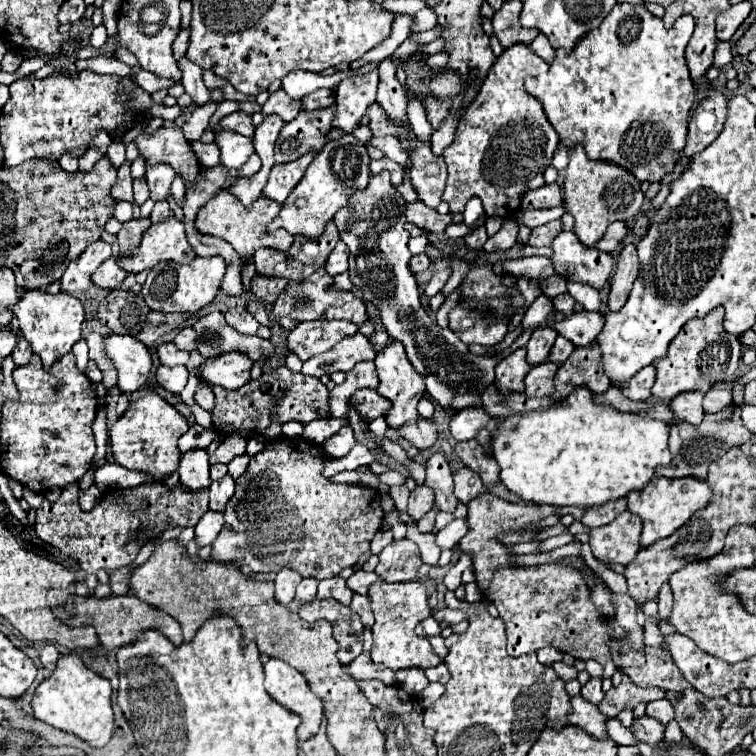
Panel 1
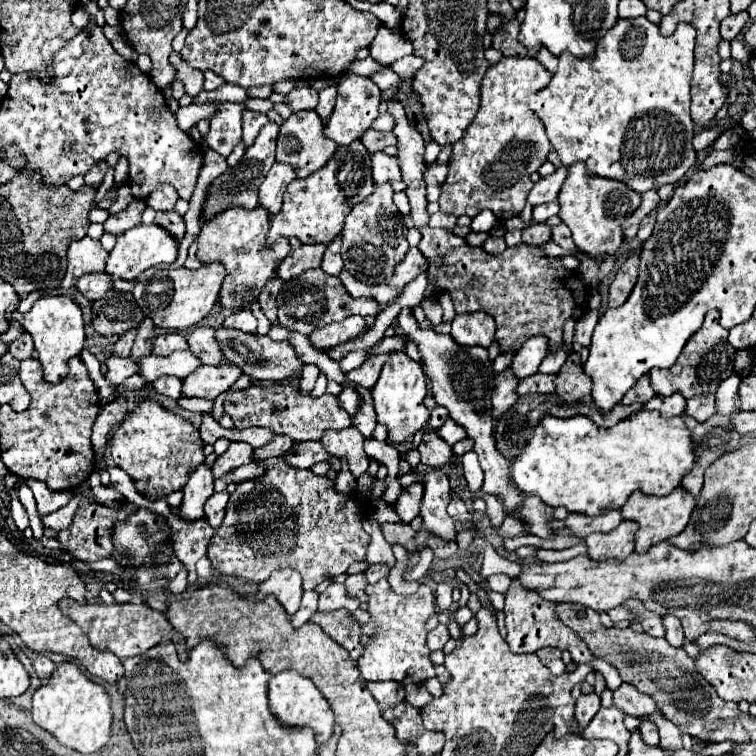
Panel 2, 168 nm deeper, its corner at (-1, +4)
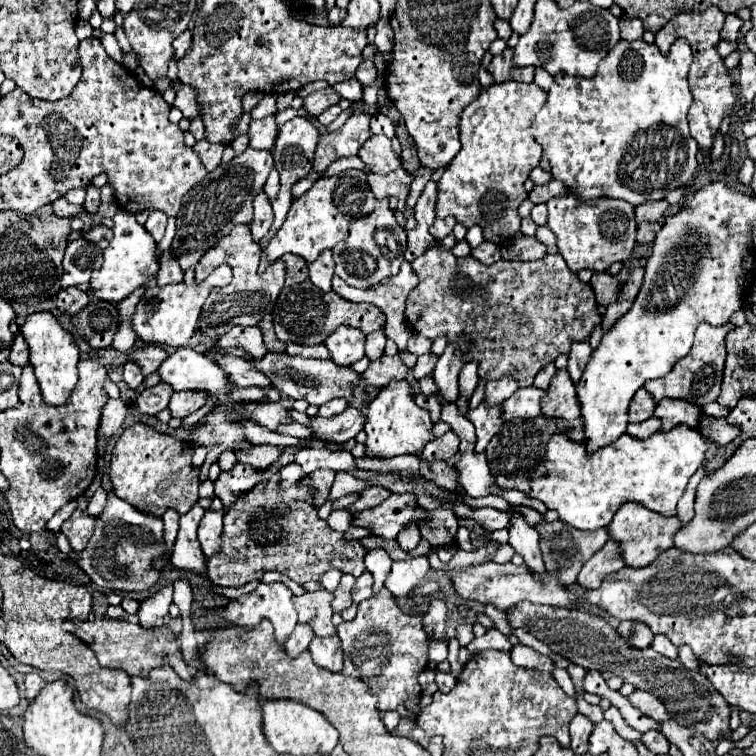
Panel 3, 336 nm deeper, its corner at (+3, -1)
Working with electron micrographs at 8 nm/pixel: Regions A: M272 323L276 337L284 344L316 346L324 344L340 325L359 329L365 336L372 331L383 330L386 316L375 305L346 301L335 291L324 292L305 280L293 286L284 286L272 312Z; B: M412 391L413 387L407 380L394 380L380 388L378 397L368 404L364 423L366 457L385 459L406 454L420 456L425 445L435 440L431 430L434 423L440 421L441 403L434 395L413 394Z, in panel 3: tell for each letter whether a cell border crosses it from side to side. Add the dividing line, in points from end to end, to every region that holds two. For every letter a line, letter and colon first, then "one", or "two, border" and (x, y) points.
A: one
B: two, border (412, 393), (411, 396), (414, 402), (424, 408), (434, 422)

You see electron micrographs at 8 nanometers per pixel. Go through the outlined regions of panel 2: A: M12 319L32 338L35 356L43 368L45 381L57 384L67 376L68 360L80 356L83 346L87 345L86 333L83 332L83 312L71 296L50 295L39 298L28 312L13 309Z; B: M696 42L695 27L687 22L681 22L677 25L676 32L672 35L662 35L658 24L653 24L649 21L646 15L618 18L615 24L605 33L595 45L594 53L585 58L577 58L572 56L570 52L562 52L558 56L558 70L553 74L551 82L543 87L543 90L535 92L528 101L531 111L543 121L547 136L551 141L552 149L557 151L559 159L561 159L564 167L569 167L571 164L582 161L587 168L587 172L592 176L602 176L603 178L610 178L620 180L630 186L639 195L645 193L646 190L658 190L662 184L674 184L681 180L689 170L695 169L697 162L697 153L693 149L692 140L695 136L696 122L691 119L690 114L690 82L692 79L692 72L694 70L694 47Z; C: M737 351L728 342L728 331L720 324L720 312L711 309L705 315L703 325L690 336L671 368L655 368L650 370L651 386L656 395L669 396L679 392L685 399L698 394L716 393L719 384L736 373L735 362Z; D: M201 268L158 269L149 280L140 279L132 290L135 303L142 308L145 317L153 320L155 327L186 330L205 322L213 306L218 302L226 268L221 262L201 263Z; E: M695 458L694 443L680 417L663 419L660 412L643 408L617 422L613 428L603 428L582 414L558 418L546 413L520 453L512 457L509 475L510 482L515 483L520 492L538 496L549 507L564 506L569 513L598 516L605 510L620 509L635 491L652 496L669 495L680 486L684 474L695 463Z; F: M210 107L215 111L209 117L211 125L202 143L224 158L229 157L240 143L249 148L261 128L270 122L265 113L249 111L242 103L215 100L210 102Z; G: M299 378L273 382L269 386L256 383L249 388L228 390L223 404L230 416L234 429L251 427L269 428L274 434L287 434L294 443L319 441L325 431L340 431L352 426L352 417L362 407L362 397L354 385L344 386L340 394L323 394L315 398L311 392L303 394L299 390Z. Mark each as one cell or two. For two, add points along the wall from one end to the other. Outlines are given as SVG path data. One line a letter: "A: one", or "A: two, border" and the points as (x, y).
A: one
B: one
C: one
D: one
E: one
F: two, border (245, 109), (241, 113), (242, 142)
G: two, border (337, 396), (338, 404), (352, 416)

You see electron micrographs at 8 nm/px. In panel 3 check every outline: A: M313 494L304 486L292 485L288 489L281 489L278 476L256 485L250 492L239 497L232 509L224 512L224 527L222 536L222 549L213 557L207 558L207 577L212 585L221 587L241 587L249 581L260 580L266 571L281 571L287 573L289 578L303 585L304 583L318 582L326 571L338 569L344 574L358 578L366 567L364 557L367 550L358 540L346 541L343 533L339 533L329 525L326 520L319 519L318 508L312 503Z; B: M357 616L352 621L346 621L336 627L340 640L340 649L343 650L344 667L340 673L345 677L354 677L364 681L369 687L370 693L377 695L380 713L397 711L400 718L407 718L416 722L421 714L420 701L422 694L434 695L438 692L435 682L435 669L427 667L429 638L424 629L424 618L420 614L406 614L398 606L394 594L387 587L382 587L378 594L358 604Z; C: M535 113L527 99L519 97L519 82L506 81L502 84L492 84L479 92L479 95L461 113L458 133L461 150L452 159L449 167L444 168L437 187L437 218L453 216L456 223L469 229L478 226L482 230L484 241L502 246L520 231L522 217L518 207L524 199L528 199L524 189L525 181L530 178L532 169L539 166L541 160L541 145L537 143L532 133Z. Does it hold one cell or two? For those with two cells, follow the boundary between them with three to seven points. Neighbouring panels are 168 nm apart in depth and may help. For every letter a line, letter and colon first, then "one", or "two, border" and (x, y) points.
A: one
B: two, border (427, 667), (417, 678), (422, 693)
C: one

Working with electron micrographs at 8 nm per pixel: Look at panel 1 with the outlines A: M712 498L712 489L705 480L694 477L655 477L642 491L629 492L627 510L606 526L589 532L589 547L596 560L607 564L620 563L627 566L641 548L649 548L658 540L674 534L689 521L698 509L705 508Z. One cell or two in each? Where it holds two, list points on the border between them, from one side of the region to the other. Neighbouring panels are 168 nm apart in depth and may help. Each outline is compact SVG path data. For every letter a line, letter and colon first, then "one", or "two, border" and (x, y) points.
A: two, border (627, 508), (641, 521), (640, 548)

